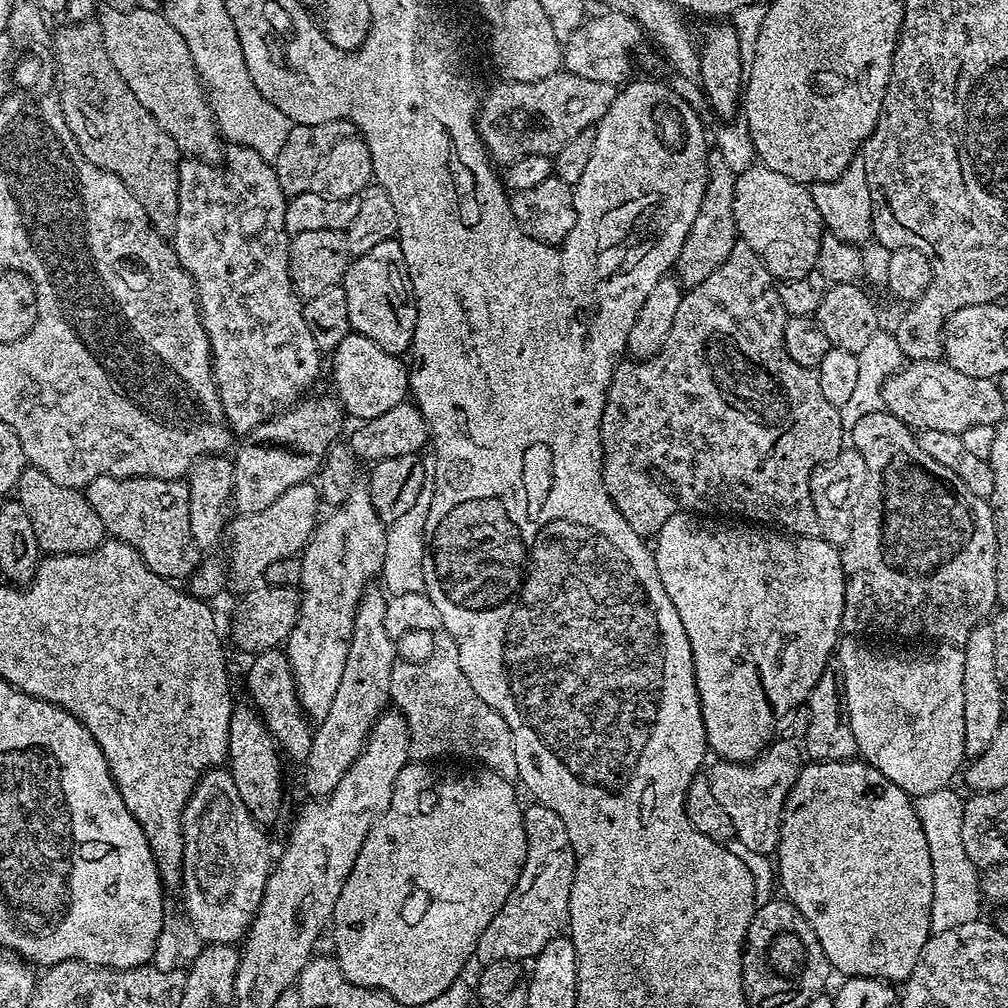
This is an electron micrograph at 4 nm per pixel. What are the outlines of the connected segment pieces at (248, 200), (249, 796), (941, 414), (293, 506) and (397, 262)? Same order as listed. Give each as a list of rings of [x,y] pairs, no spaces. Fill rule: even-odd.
[[[232,146],[229,149],[228,153],[227,151],[223,153],[224,164],[220,165],[195,158],[181,159],[178,170],[178,218],[170,243],[173,252],[176,253],[176,261],[184,268],[184,273],[191,276],[192,285],[196,288],[196,306],[200,309],[200,324],[204,327],[204,337],[208,339],[208,349],[212,351],[212,380],[216,384],[216,394],[220,399],[224,418],[233,433],[247,434],[254,431],[260,424],[265,424],[267,420],[273,420],[281,412],[288,411],[309,391],[307,388],[320,376],[322,353],[318,350],[318,346],[314,346],[314,338],[311,337],[310,330],[306,326],[301,297],[297,296],[296,291],[293,290],[292,279],[288,273],[290,237],[288,231],[284,229],[288,200],[282,194],[282,186],[278,186],[276,169],[254,150],[239,146]]]
[[[248,702],[237,703],[230,714],[226,767],[234,778],[234,786],[238,786],[238,794],[242,794],[242,802],[246,802],[246,810],[250,810],[261,826],[274,823],[284,804],[284,776],[280,773],[280,760],[282,756],[276,742],[256,709]]]
[[[943,359],[908,362],[893,376],[888,376],[884,383],[884,408],[891,416],[897,416],[902,423],[913,430],[929,428],[957,434],[974,426],[995,426],[1006,416],[1004,412],[1006,402],[995,379],[970,378],[970,374],[962,374],[954,370],[954,366]]]
[[[305,482],[290,486],[278,502],[266,506],[258,514],[249,516],[237,515],[236,521],[231,521],[230,536],[232,541],[228,544],[228,576],[240,587],[247,590],[263,577],[266,566],[278,562],[278,558],[296,556],[303,553],[304,545],[316,531],[318,515],[316,511],[322,508],[322,500],[318,495],[315,483]]]
[[[399,239],[378,242],[374,250],[366,250],[366,254],[355,257],[344,271],[342,287],[346,294],[346,314],[348,326],[359,336],[365,336],[382,350],[392,356],[403,357],[412,347],[414,326],[416,325],[416,306],[410,295],[410,285],[404,271],[404,255]]]

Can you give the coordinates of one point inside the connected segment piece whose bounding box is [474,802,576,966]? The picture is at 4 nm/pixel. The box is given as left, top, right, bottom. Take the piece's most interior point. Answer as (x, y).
(537, 910)

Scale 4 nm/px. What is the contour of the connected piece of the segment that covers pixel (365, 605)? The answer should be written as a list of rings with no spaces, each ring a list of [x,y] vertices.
[[[369,586],[354,618],[354,630],[350,642],[350,654],[346,654],[346,666],[342,669],[342,683],[334,694],[334,702],[326,718],[315,725],[310,754],[302,765],[304,788],[309,797],[326,798],[342,782],[342,774],[364,749],[370,730],[380,713],[390,704],[392,690],[392,667],[396,661],[396,647],[386,634],[386,606],[388,600],[379,587]]]

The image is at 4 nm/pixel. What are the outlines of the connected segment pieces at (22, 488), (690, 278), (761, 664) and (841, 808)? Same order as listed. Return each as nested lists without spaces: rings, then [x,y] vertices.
[[[25,467],[16,483],[14,496],[30,517],[30,523],[34,526],[34,538],[38,538],[41,553],[50,556],[82,554],[94,550],[106,539],[102,518],[94,514],[94,508],[90,506],[83,491],[70,486],[58,486],[58,482],[42,474],[42,470]]]
[[[716,148],[709,149],[707,156],[708,178],[706,190],[700,203],[696,219],[691,223],[690,231],[683,240],[682,250],[674,265],[674,274],[683,289],[690,289],[710,278],[710,275],[722,266],[731,250],[738,243],[738,230],[735,224],[733,200],[735,192],[734,173],[722,152]]]
[[[682,511],[673,514],[656,533],[654,537],[656,569],[670,602],[674,602],[674,610],[678,610],[678,618],[682,618],[686,638],[690,638],[692,662],[696,671],[696,689],[700,695],[700,709],[708,747],[713,753],[717,752],[720,755],[717,757],[721,761],[751,762],[755,760],[773,739],[772,731],[776,728],[776,712],[788,712],[791,708],[798,707],[799,704],[801,707],[807,701],[810,690],[814,690],[820,675],[829,667],[828,659],[830,661],[833,659],[838,647],[838,637],[842,632],[840,619],[844,609],[844,571],[840,553],[841,549],[837,545],[828,544],[827,541],[816,536],[793,536],[780,530],[769,531],[767,527],[757,526],[752,522],[729,522],[724,518],[709,518],[704,514]]]
[[[860,758],[805,763],[796,773],[796,780],[784,799],[784,814],[780,817],[780,842],[774,853],[778,884],[780,888],[784,887],[783,895],[798,909],[802,918],[810,922],[812,935],[820,944],[825,961],[829,965],[833,964],[841,972],[841,977],[864,976],[869,980],[903,982],[914,970],[914,966],[920,960],[924,944],[928,941],[931,882],[934,879],[934,873],[931,870],[930,851],[927,850],[926,837],[913,808],[913,801],[913,797],[907,796],[898,786],[894,786],[890,778],[886,778],[878,769],[872,768]]]

